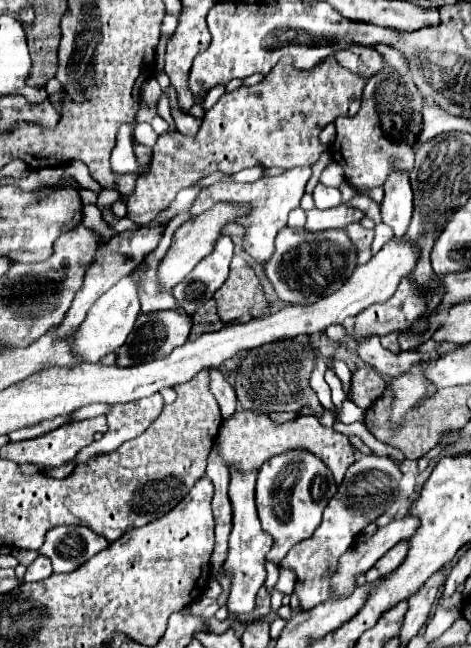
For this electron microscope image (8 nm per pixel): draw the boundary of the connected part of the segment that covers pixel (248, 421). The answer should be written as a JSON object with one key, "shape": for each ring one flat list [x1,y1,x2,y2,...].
{"shape":[[237,411,233,417,229,417,217,435,217,455,223,459,223,463,229,469,237,469,241,473,249,473,253,469,261,469,261,465,283,451,289,449,307,449,325,465,331,469,337,485,343,481,345,471,355,461,355,447,349,443,349,439,331,427,323,427,315,417,297,417,287,423,275,423,269,419,267,413,255,413,255,411]]}

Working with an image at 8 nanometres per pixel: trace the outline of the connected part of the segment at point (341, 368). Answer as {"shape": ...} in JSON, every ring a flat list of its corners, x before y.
{"shape":[[331,359,331,369,335,371,335,375,343,381,343,389,345,389,345,393,349,395,349,383,351,383,351,371,349,371,349,367,347,367,347,363,345,361,339,361,339,359]]}

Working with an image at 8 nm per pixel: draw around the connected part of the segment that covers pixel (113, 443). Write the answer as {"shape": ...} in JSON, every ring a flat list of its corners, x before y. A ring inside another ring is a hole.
{"shape":[[153,393,141,401,109,405,105,415,109,421,109,431,103,435,103,439,84,447,75,457,75,464,83,464,93,455,115,451,121,443,141,435,161,413,161,407,163,399,159,393]]}

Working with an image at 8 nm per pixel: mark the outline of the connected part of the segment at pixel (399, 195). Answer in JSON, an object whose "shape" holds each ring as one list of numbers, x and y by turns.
{"shape":[[393,171,383,185,385,199,381,203,383,223,389,225,395,237,403,237,413,215,413,191,407,173]]}

